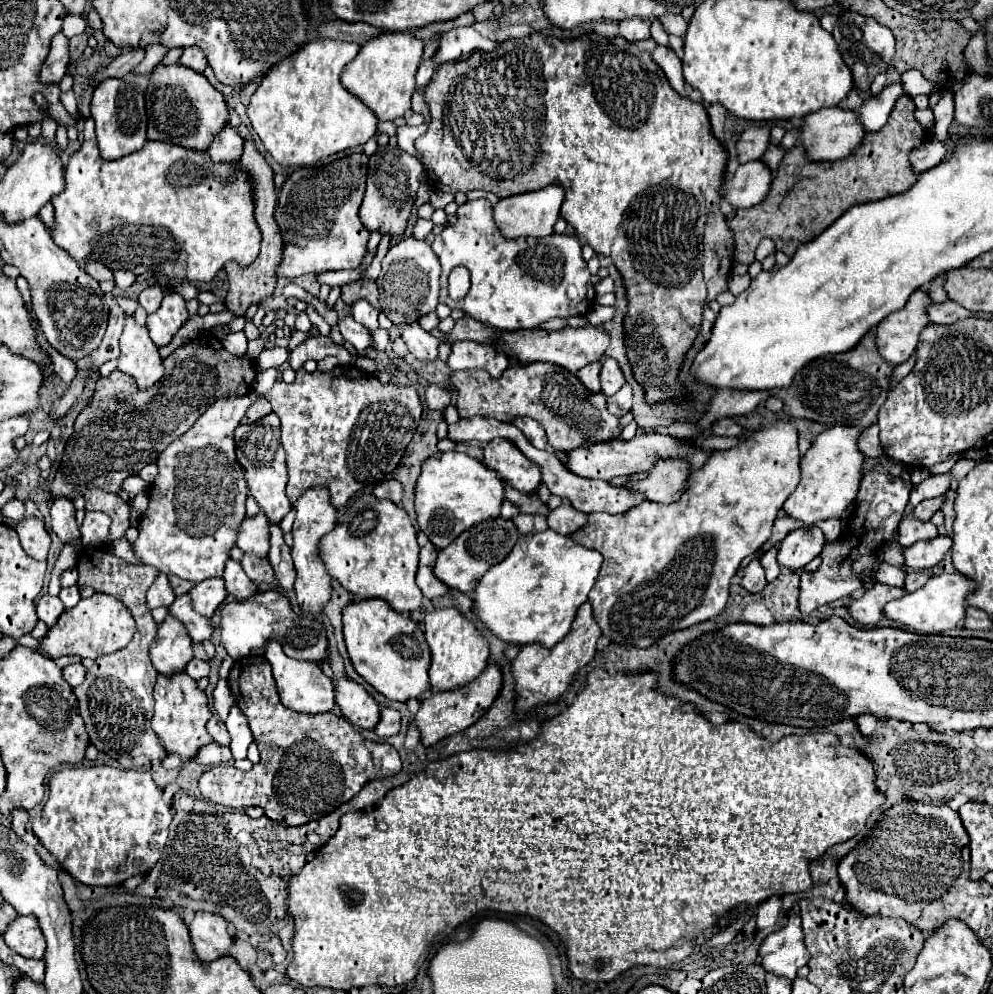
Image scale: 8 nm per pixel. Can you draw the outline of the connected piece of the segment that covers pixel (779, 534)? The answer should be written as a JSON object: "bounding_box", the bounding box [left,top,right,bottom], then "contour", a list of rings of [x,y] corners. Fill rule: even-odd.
{"bounding_box":[758,517,809,552],"contour":[[[777,517],[775,525],[773,525],[773,535],[769,537],[769,541],[764,543],[758,551],[767,552],[773,545],[779,545],[785,539],[787,533],[791,533],[793,529],[799,529],[799,527],[809,527],[809,525],[805,525],[805,523],[801,523],[801,521],[793,519],[793,517],[783,517],[783,519]]]}

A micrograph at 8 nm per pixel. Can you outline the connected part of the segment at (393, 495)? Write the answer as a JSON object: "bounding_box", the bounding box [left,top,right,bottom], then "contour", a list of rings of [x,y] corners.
{"bounding_box":[372,479,403,505],"contour":[[[386,479],[377,483],[372,490],[372,494],[377,499],[391,499],[393,503],[401,505],[401,497],[403,497],[403,485],[397,479]]]}

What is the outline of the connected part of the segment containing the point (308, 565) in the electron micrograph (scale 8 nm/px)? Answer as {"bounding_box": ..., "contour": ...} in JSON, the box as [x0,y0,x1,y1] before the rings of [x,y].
{"bounding_box":[291,487,337,617],"contour":[[[327,487],[307,489],[297,499],[295,511],[297,511],[297,517],[295,517],[293,531],[291,531],[293,533],[293,539],[295,539],[293,549],[291,549],[291,555],[293,555],[295,571],[297,571],[295,597],[297,597],[299,609],[303,613],[313,615],[313,617],[321,617],[323,615],[323,609],[325,609],[325,603],[329,601],[329,593],[333,591],[333,587],[331,587],[333,577],[329,577],[329,571],[325,571],[325,563],[321,563],[319,543],[321,543],[321,537],[323,535],[327,535],[329,531],[333,531],[333,527],[337,523],[337,511],[335,511],[335,507],[329,501]]]}

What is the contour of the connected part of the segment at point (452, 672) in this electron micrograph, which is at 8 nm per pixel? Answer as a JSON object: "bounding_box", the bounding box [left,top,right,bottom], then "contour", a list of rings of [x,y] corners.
{"bounding_box":[425,609,489,693],"contour":[[[439,609],[425,615],[425,639],[431,649],[429,679],[433,693],[465,687],[467,683],[475,681],[487,665],[489,657],[487,641],[457,609]]]}

